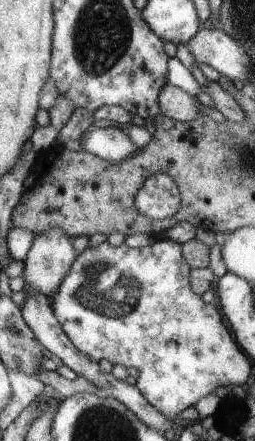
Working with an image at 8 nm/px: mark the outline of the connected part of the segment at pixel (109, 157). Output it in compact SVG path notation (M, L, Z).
M92 125L81 136L81 144L88 153L97 155L110 163L130 159L138 151L131 138L116 127L97 128Z

